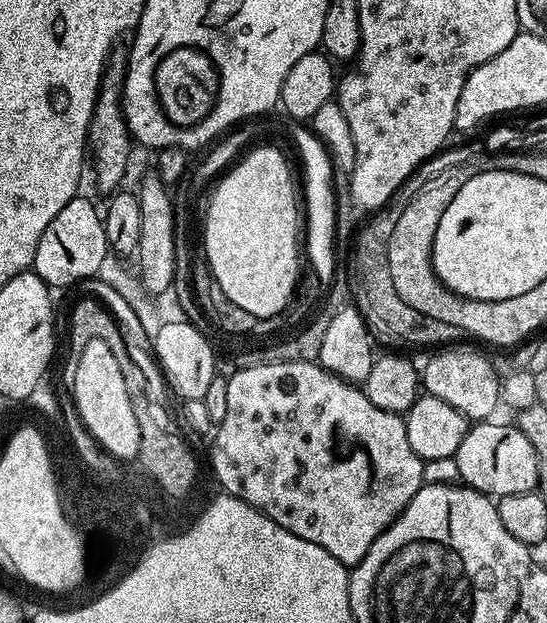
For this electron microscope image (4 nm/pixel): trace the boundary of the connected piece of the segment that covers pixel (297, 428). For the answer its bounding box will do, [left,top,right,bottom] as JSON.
[212,361,425,567]

